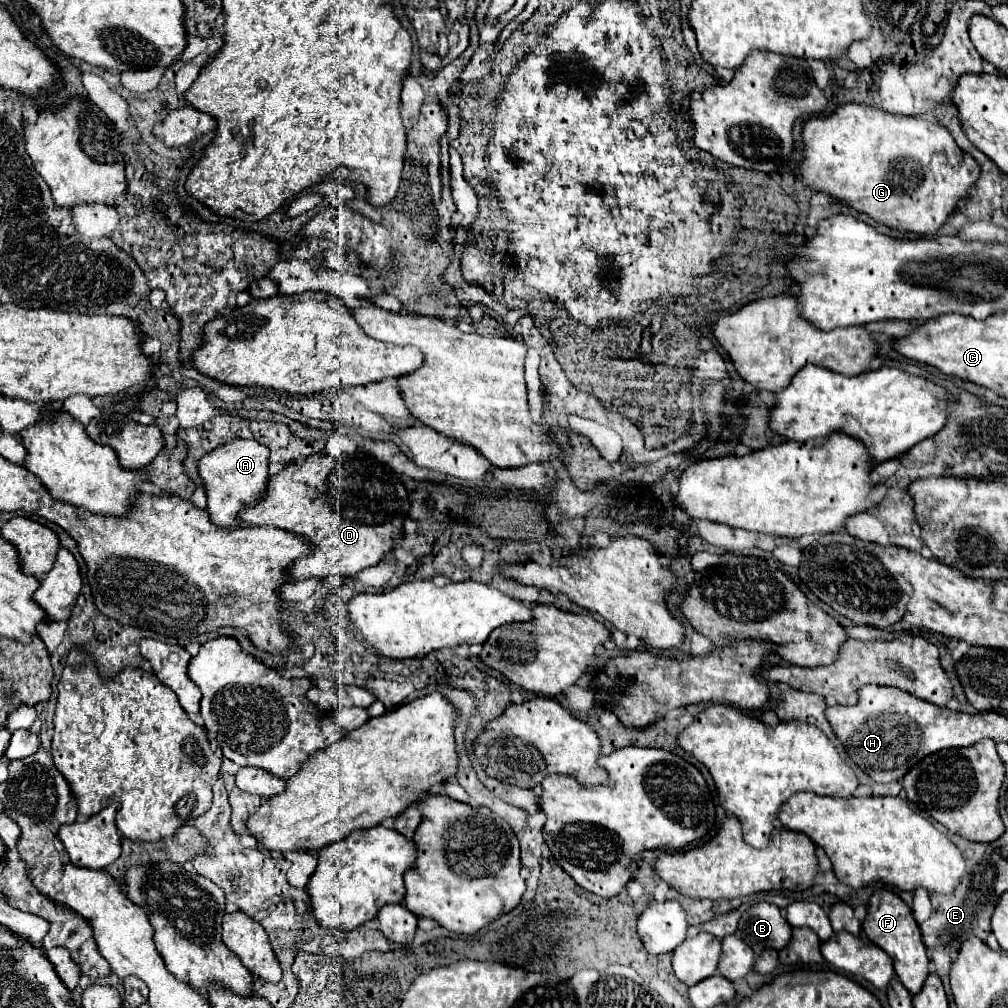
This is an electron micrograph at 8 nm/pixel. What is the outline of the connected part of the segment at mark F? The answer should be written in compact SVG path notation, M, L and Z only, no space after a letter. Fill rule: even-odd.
M889 889L873 891L869 899L869 907L867 907L867 917L863 921L863 933L869 937L869 941L879 945L893 959L895 973L901 979L901 983L907 987L907 991L911 995L919 993L919 989L923 987L929 975L927 949L921 939L921 931L919 931L917 921L913 919L911 909L893 891Z

